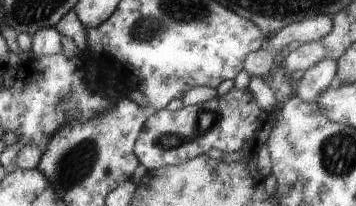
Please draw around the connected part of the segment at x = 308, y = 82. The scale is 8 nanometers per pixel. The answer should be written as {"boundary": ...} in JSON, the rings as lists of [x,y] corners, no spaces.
{"boundary":[[[323,58],[318,64],[311,66],[297,82],[296,94],[306,102],[315,102],[315,98],[331,86],[337,71],[337,61]]]}

